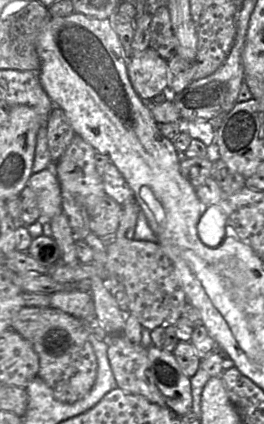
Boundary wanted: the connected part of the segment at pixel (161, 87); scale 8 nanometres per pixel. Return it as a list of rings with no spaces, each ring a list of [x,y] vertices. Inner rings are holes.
[[[151,47],[133,52],[128,60],[131,84],[142,100],[150,100],[168,89],[168,63]]]

